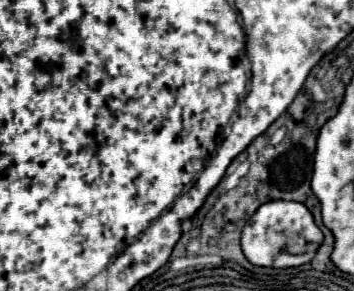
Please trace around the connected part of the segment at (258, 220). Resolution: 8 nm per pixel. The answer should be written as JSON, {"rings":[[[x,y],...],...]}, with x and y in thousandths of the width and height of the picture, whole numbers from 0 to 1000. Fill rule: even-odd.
{"rings":[[[760,691],[743,698],[720,739],[692,766],[681,849],[715,911],[737,918],[839,918],[873,904],[912,835],[912,801],[895,780],[879,725],[839,691]]]}

